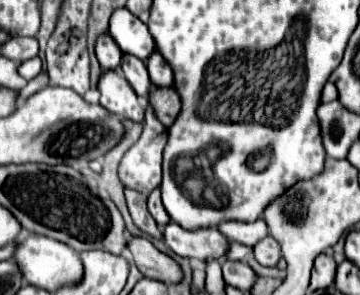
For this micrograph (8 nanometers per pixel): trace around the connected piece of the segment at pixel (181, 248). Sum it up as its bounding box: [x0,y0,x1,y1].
[164,223,230,259]

